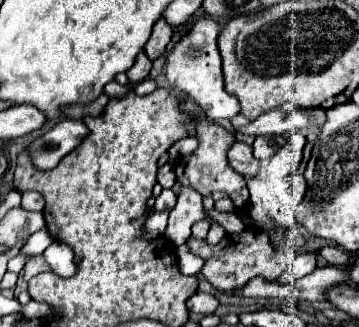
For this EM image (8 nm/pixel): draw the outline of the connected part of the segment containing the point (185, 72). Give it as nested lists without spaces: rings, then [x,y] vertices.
[[[201,17],[193,29],[175,45],[175,49],[169,53],[167,57],[167,65],[165,65],[165,73],[169,83],[189,95],[203,111],[209,119],[217,121],[217,119],[231,119],[235,115],[239,115],[241,107],[237,103],[237,97],[229,95],[223,87],[223,73],[221,73],[221,55],[217,49],[217,37],[219,37],[221,25],[215,19],[209,17]]]

